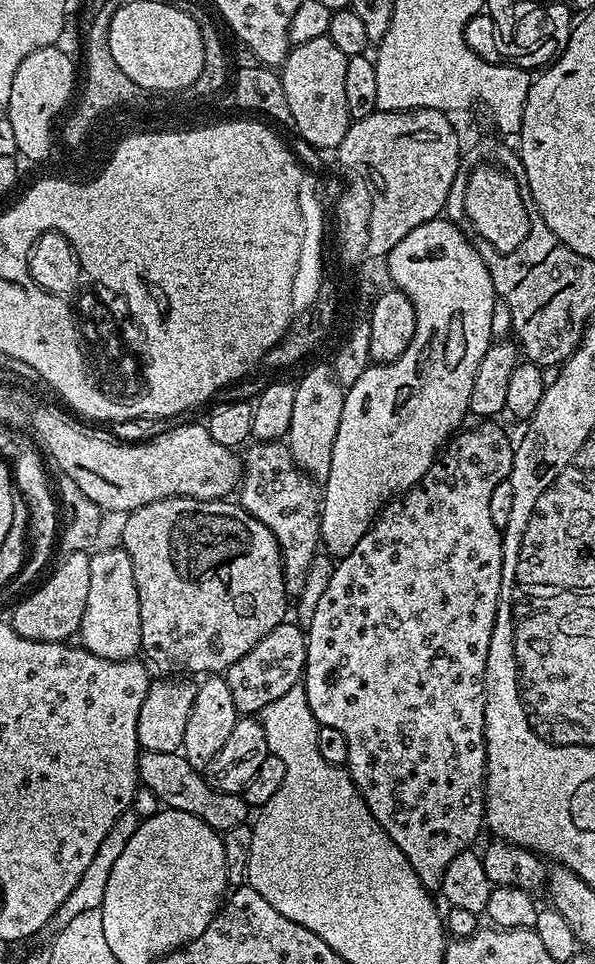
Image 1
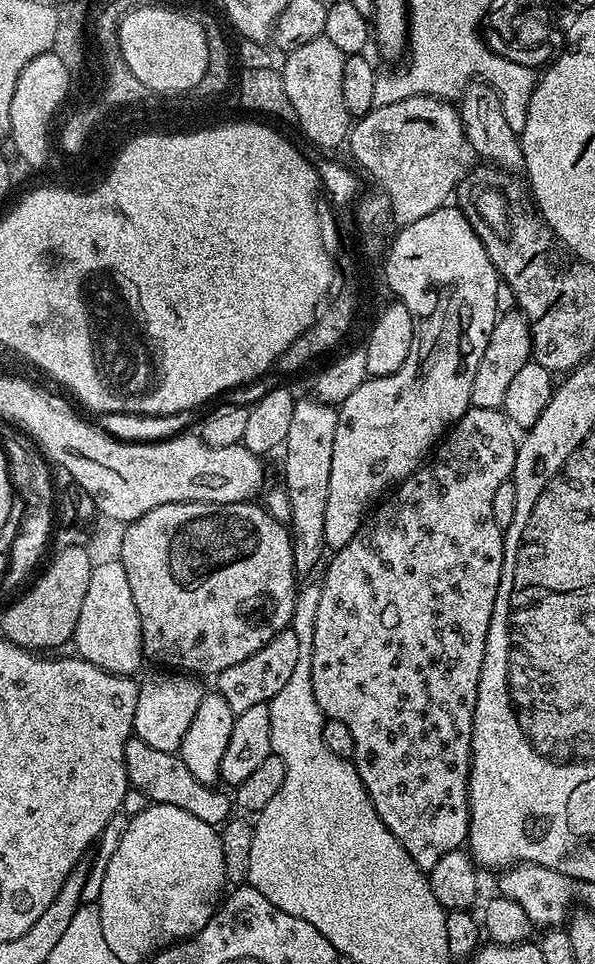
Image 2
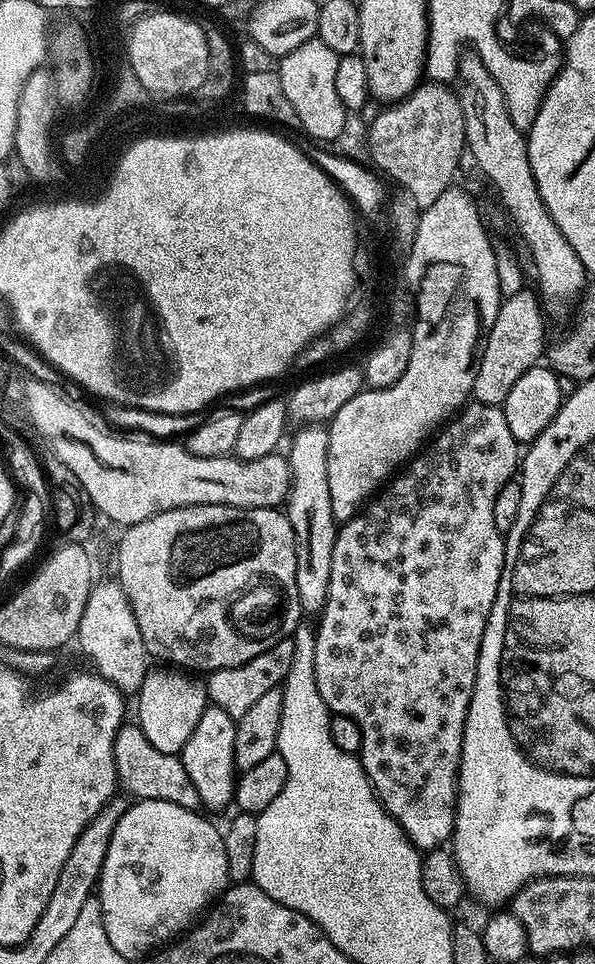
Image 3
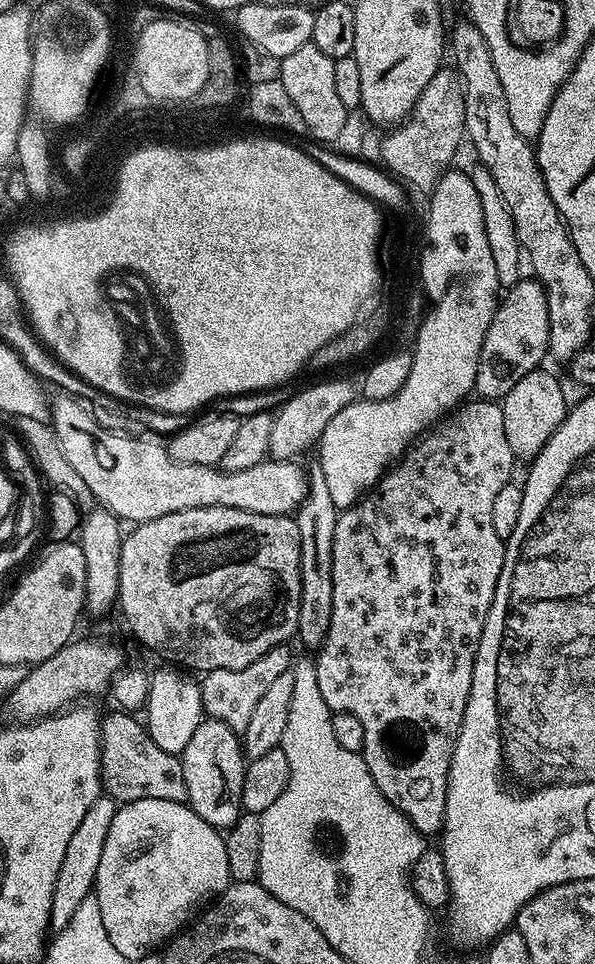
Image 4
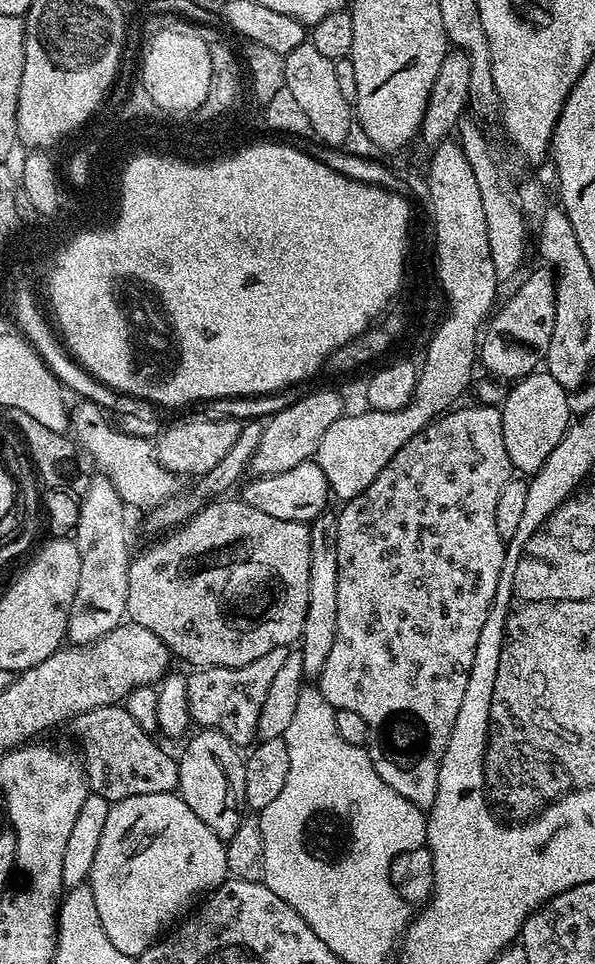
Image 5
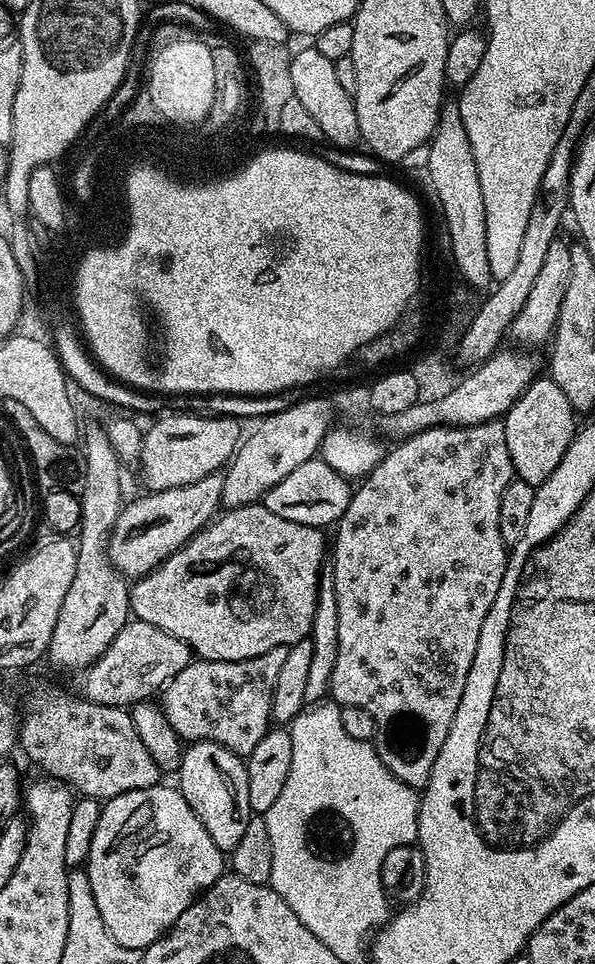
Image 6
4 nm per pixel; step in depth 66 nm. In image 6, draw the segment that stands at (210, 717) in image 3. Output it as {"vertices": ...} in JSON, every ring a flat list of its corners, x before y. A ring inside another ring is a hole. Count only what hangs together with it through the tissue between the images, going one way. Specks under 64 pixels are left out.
{"vertices":[[212,740,189,743,180,759,178,791,186,798,190,810,198,814,198,822,206,826,206,834,214,838,214,846,230,854,242,839,242,833,254,815,250,806,250,790,246,783,247,763,226,746]]}

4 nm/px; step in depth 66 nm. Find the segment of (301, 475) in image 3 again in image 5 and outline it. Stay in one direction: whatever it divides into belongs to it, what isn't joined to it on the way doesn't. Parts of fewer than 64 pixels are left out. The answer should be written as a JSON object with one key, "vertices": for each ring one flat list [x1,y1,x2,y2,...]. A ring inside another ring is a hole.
{"vertices":[[326,510,310,524,310,602,306,602,306,623,298,641,298,651,302,654,302,670,309,681,319,681,326,658,334,646,334,634,338,634,338,526,336,516]]}

